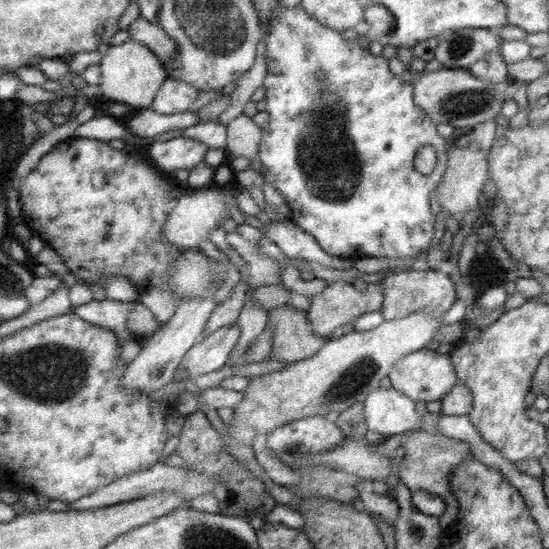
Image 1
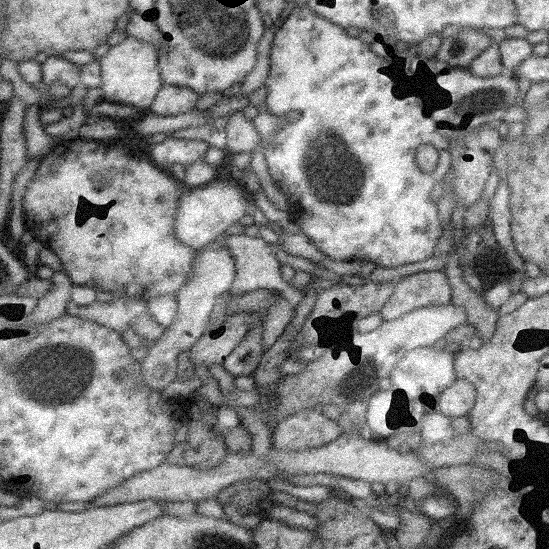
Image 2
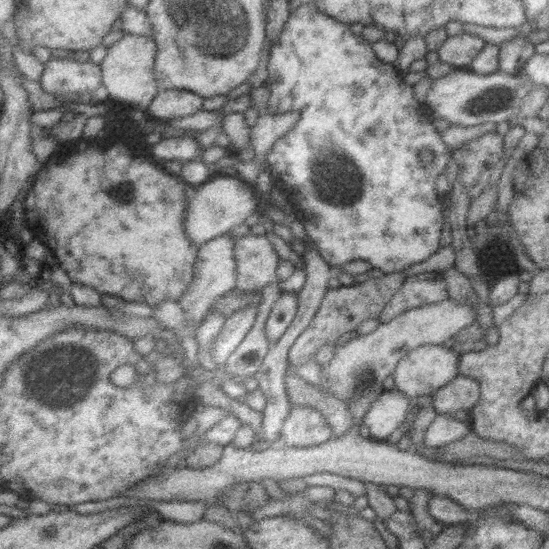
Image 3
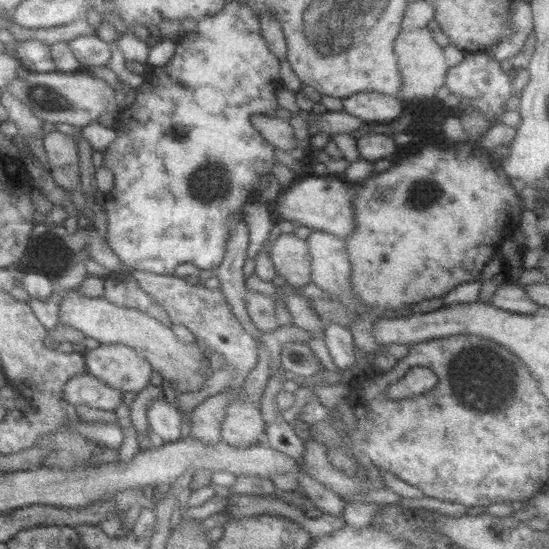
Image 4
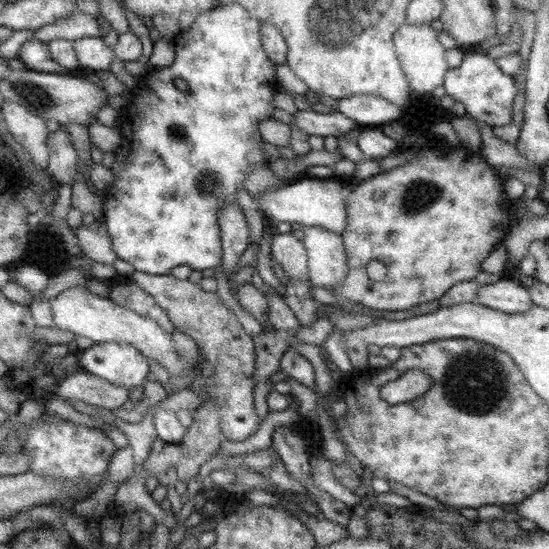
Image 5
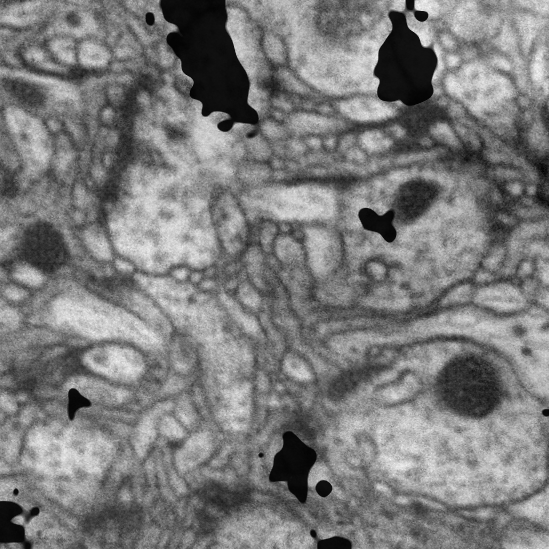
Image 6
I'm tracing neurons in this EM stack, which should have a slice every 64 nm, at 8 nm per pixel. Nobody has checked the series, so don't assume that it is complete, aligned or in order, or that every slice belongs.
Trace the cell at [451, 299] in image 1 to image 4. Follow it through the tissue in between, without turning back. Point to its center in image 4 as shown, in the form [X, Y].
[122, 289]

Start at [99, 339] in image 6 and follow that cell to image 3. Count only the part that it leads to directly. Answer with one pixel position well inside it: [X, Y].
[357, 368]

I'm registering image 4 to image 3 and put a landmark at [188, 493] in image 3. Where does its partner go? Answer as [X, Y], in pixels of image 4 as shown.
[360, 493]

